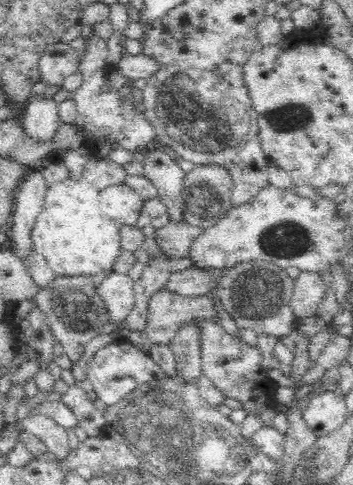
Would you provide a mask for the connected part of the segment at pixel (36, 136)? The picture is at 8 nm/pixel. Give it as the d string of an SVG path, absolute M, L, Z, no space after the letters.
M34 95L26 108L26 114L21 121L22 132L34 142L47 141L57 127L57 98L47 99L42 95Z

